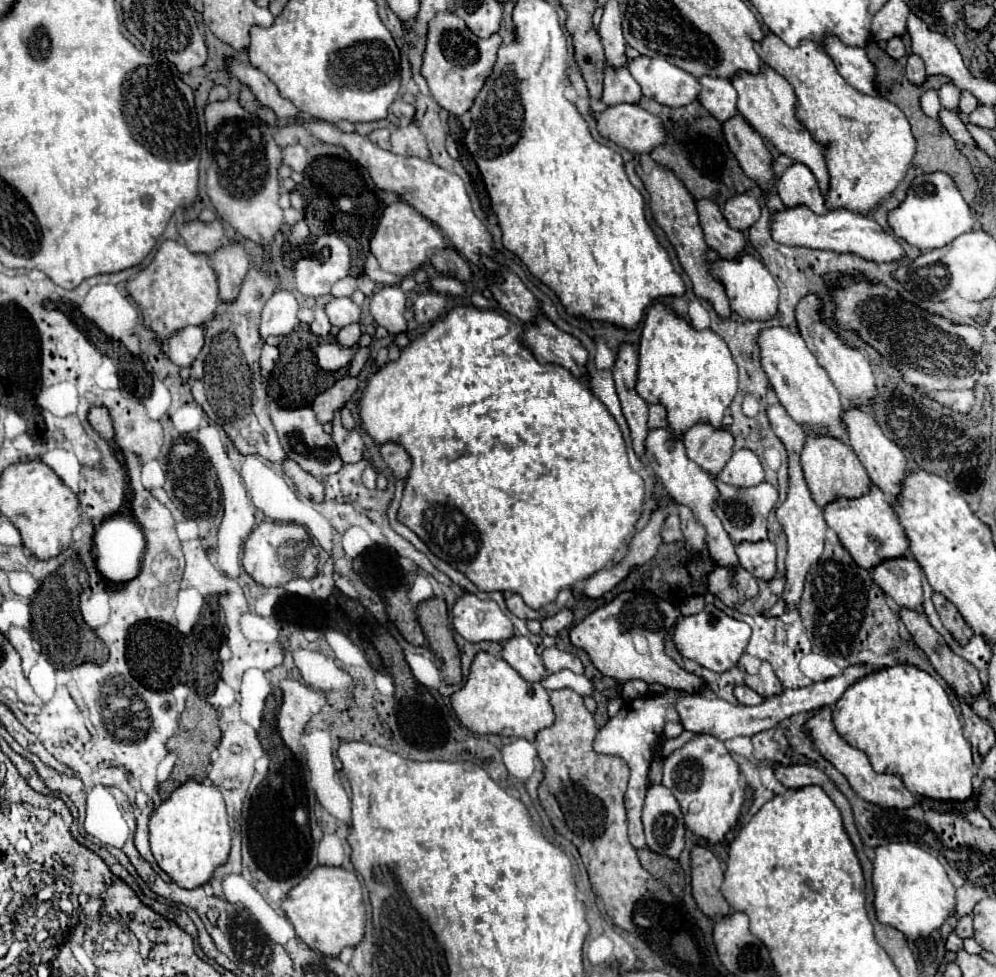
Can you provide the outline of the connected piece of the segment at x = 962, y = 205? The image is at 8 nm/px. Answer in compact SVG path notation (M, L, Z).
M931 172L921 174L913 180L905 202L889 212L889 224L893 232L907 240L911 246L917 246L921 250L933 250L947 246L957 236L969 232L975 226L975 212L973 208L963 200L955 180L945 172Z

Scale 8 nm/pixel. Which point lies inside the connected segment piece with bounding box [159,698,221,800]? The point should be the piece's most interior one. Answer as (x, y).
(198, 734)

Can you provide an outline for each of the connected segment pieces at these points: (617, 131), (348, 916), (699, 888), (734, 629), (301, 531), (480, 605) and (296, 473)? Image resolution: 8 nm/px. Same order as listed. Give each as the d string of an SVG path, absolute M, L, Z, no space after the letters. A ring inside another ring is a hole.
M635 104L609 106L599 114L597 130L601 136L635 154L651 152L667 140L663 120Z
M315 866L309 876L305 876L295 888L289 890L289 894L283 900L283 910L291 924L295 926L297 936L311 948L319 950L325 956L339 956L339 952L347 946L357 946L363 938L365 928L365 906L363 906L363 894L361 884L357 876L345 868L339 866Z
M695 846L691 852L693 898L699 910L709 918L727 916L731 912L731 906L727 904L727 900L719 890L721 884L723 884L723 870L717 856L703 846Z
M707 604L699 614L683 616L679 620L675 634L673 634L673 640L685 658L695 660L697 664L701 664L713 672L727 672L733 666L737 666L741 654L745 652L749 636L751 636L751 628L747 622L731 618L723 610L719 610L717 606Z
M261 522L245 542L243 568L263 586L283 586L293 578L313 578L317 574L317 548L311 544L307 530L299 524Z
M463 592L453 604L453 626L469 642L505 642L515 634L511 620L493 600L479 600L473 592Z
M285 458L283 464L281 464L283 472L295 482L297 490L305 496L305 498L311 498L315 502L321 502L323 500L323 480L315 478L313 474L305 472L295 460L291 458Z

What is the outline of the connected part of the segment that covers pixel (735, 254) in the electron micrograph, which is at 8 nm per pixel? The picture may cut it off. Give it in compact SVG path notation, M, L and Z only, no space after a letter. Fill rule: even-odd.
M699 200L697 210L699 210L699 220L701 220L701 226L705 232L705 242L713 250L717 250L721 258L737 260L747 248L745 234L727 224L727 220L723 218L723 214L715 202Z

